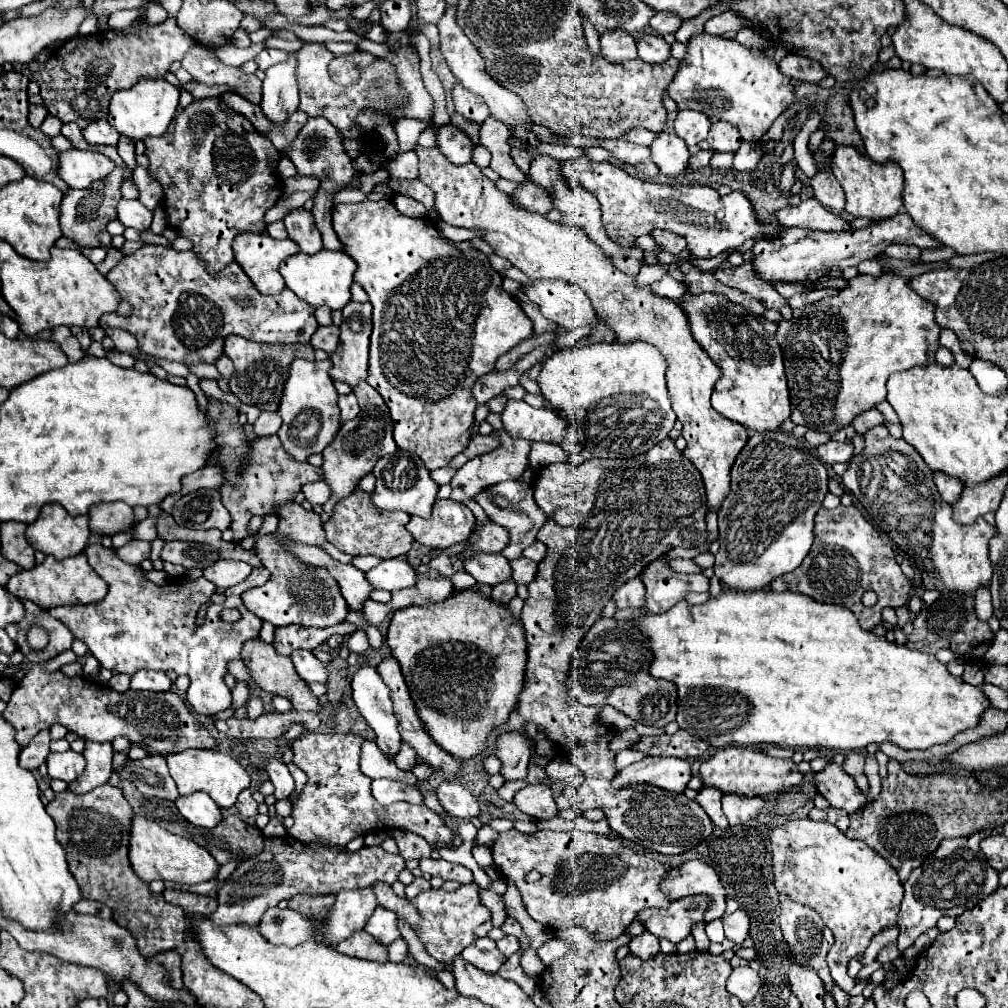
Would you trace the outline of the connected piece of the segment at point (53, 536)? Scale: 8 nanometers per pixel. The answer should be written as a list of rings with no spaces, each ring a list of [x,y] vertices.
[[[47,503],[39,517],[27,525],[27,541],[35,551],[57,559],[73,557],[87,547],[89,517],[71,517],[59,503]]]

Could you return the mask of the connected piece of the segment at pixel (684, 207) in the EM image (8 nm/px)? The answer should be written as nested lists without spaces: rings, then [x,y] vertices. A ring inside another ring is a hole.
[[[587,155],[563,161],[563,177],[571,187],[583,187],[601,203],[601,219],[609,237],[631,247],[637,237],[651,229],[667,229],[687,239],[687,249],[697,259],[715,257],[731,247],[743,245],[751,237],[771,237],[781,225],[763,225],[755,219],[749,199],[741,191],[719,195],[713,187],[703,185],[659,185],[631,177],[623,167],[609,161],[591,161]]]

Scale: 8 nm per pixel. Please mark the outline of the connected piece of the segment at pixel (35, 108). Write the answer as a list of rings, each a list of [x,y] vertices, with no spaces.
[[[29,105],[29,123],[33,127],[39,127],[45,117],[47,117],[47,109],[43,105]]]

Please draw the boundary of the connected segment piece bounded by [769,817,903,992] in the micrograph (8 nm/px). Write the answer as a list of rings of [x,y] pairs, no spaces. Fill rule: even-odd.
[[[809,817],[789,819],[785,825],[771,829],[769,841],[771,841],[773,875],[775,875],[777,891],[787,893],[793,901],[801,905],[813,907],[821,915],[825,925],[833,931],[835,943],[827,955],[827,965],[831,969],[833,981],[844,991],[849,992],[855,985],[854,979],[847,974],[849,959],[863,953],[873,935],[897,923],[897,913],[903,899],[903,885],[895,869],[883,857],[879,857],[871,847],[863,845],[863,841],[849,839],[835,825],[813,821]]]

